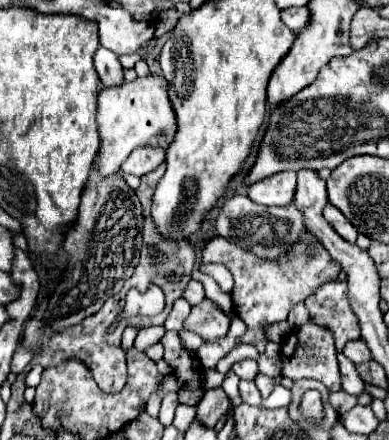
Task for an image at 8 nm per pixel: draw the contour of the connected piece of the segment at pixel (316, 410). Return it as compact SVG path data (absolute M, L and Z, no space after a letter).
M316 390L307 391L300 404L300 410L305 418L311 419L315 423L319 422L324 414L324 407L322 400L320 400L320 394L318 394Z

